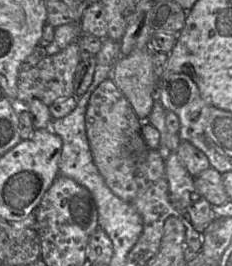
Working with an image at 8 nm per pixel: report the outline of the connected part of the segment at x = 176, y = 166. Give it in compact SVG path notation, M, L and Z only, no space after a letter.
M171 153L165 161L166 177L169 183L170 202L175 198L183 200L182 209L191 203L191 194L196 193L194 186L194 177L192 177L177 153Z

